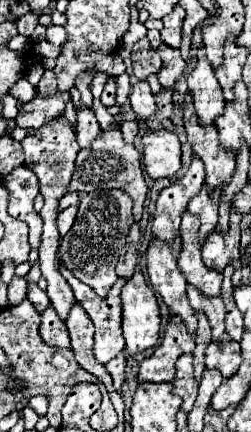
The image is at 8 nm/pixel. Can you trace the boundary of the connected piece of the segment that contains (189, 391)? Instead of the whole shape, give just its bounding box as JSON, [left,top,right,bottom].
[173,353,199,413]

